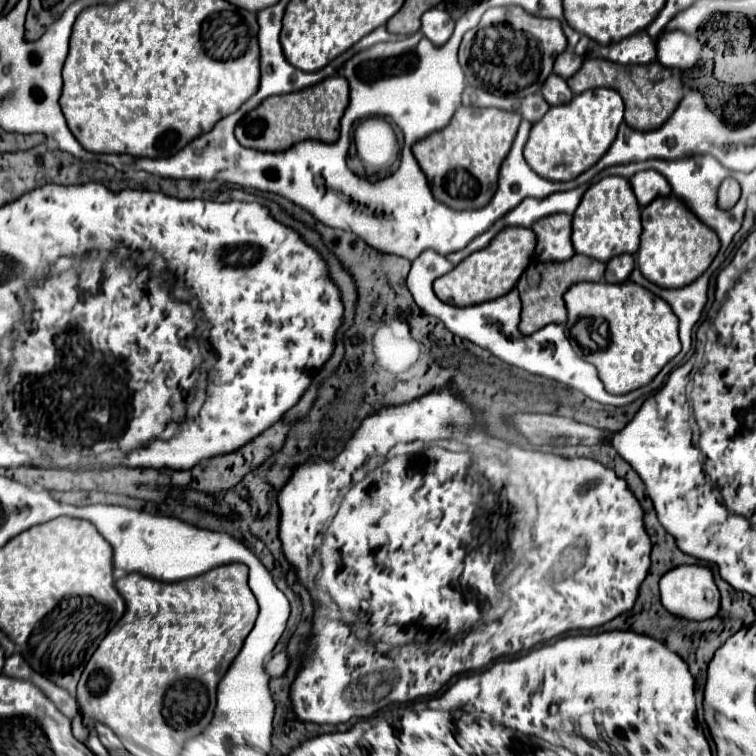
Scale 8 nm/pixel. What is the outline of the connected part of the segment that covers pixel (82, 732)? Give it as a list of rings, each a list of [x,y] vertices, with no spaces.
[[[79,713],[72,718],[72,730],[74,730],[74,736],[76,736],[80,742],[86,742],[90,730],[88,730],[88,726],[82,724],[82,716],[80,716]]]

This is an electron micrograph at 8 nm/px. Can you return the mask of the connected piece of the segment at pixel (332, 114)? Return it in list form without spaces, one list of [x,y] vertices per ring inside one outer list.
[[[330,76],[306,90],[266,98],[258,108],[248,112],[238,122],[236,138],[242,146],[254,148],[254,150],[264,150],[264,152],[282,152],[302,140],[336,142],[340,136],[340,118],[342,118],[346,106],[348,106],[346,78]]]

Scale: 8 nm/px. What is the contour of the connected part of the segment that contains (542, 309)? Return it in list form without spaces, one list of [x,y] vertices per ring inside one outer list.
[[[572,256],[566,262],[544,262],[544,264],[532,264],[526,268],[526,272],[518,280],[518,292],[522,298],[522,320],[520,320],[520,332],[522,334],[534,334],[536,330],[544,328],[546,324],[564,324],[566,318],[566,306],[562,304],[564,292],[576,284],[576,282],[600,282],[604,278],[606,264],[588,256]]]

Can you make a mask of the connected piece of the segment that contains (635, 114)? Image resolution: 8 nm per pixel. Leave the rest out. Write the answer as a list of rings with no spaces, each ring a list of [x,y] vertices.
[[[604,58],[584,60],[580,72],[568,80],[568,86],[574,94],[582,94],[582,92],[586,92],[590,88],[598,88],[598,86],[614,88],[616,92],[620,92],[620,96],[626,104],[624,122],[634,130],[660,128],[672,116],[674,108],[678,106],[678,102],[684,96],[680,72],[662,68],[662,64],[658,64],[658,62],[650,62],[646,66],[622,66],[622,64],[604,60]]]

